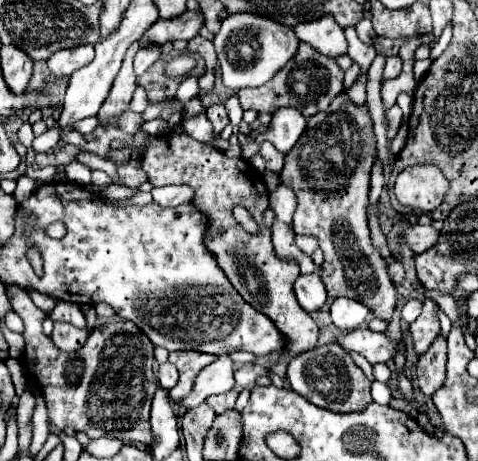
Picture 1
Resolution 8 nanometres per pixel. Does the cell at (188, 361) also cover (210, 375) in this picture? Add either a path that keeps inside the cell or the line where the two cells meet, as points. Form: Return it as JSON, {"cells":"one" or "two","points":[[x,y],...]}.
{"cells":"two","points":[[181,406],[182,399],[193,389],[197,374],[205,366],[212,364],[216,357]]}

